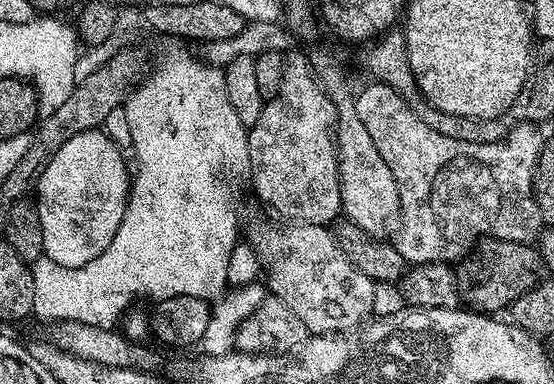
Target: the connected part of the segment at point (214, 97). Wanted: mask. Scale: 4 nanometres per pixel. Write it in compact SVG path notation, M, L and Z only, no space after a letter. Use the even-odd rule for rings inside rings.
M178 54L175 58L164 63L154 75L143 77L138 85L130 91L125 103L126 110L126 130L130 133L130 142L134 145L134 162L138 165L135 169L130 183L130 197L126 204L124 220L108 248L96 256L96 260L88 260L80 268L64 268L64 264L56 264L56 260L48 257L41 257L32 264L34 272L34 287L36 296L34 297L34 314L37 317L47 318L50 322L61 324L64 322L79 322L89 326L109 327L112 322L119 321L123 312L129 311L135 305L138 297L154 298L161 300L164 298L175 298L176 296L196 296L214 300L227 289L228 283L228 262L235 245L240 242L240 222L238 226L238 194L234 191L232 179L245 175L250 168L250 157L248 156L248 128L240 124L240 116L236 116L232 104L228 102L228 92L224 88L224 73L217 66L207 66L205 61L197 60L193 62L186 54Z

